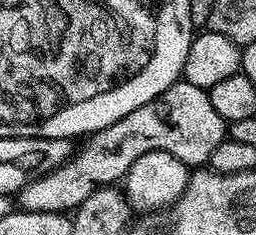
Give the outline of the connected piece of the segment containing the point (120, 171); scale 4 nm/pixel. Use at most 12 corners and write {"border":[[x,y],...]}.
{"border":[[176,80],[90,133],[17,194],[70,213],[141,154],[206,165],[229,132],[208,89]]}

